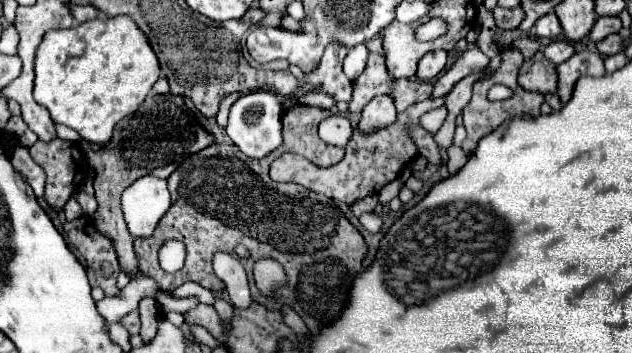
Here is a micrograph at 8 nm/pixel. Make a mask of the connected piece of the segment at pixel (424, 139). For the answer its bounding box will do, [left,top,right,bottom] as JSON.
[411,126,443,166]

